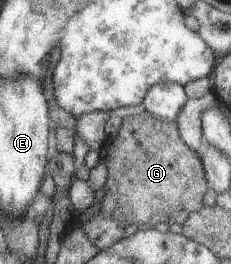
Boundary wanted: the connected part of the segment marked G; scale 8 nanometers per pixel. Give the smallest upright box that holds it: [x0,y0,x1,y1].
[100,112,210,228]

